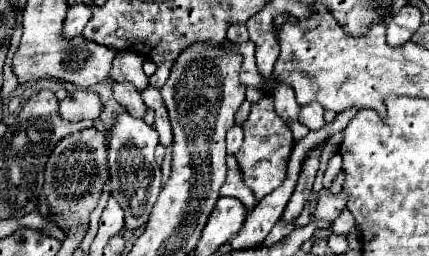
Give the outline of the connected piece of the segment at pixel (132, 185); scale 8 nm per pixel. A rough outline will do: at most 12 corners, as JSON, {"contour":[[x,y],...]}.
{"contour":[[113,122],[109,172],[125,230],[147,224],[161,190],[159,134]]}

